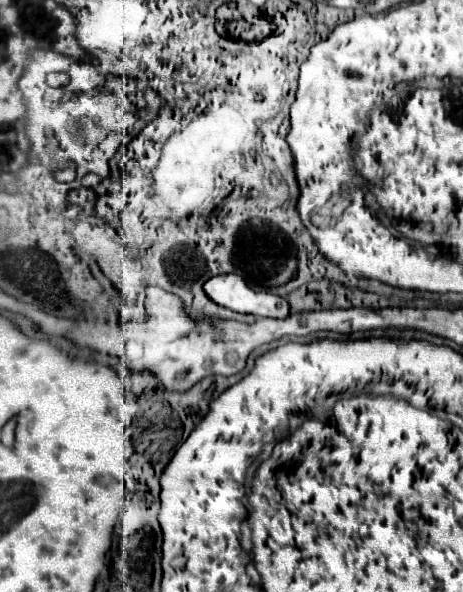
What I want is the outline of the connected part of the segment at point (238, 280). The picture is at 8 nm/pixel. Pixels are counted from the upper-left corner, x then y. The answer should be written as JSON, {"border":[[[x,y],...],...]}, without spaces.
{"border":[[[239,274],[213,276],[203,284],[203,290],[207,298],[213,300],[217,306],[229,308],[233,312],[253,314],[259,318],[289,316],[289,304],[285,302],[285,298],[251,290]]]}

